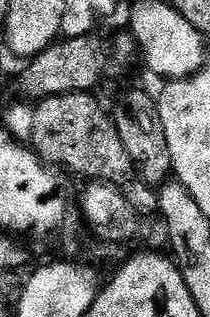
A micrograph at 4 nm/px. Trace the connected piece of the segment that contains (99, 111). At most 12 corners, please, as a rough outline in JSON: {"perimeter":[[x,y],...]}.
{"perimeter":[[87,92],[36,105],[32,147],[74,177],[158,211],[112,115]]}

